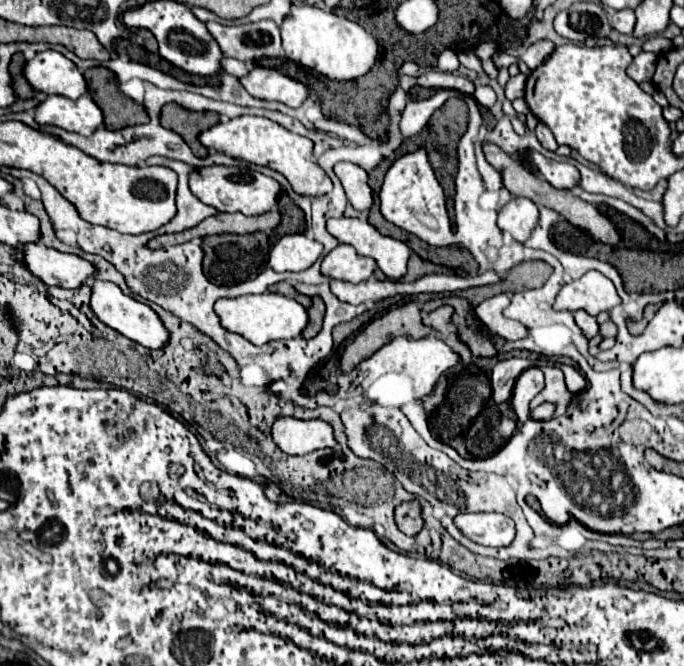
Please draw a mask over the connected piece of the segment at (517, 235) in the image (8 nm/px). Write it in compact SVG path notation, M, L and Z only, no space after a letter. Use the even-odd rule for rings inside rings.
M512 198L498 212L498 226L502 232L512 234L514 240L524 242L534 226L538 224L539 211L534 202L528 198Z

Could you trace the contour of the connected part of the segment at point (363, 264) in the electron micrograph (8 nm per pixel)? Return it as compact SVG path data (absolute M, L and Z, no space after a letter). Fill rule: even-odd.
M338 244L324 260L322 260L322 274L336 278L336 280L348 280L352 284L358 284L362 280L368 280L376 270L374 258L358 256L350 244Z

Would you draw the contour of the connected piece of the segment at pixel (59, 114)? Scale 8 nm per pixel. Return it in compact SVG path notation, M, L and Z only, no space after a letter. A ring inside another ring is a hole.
M84 94L78 100L70 100L66 96L48 96L36 108L34 118L38 124L54 124L80 136L92 136L92 132L104 122L102 110L90 94Z

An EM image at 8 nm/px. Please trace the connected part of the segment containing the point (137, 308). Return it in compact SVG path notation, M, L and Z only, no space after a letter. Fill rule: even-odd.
M94 280L94 286L92 286L92 298L90 298L90 306L94 310L94 314L106 324L110 326L112 330L124 334L126 338L146 346L146 348L152 348L152 350L158 350L158 348L164 348L168 342L170 342L170 332L166 330L166 326L162 324L160 316L144 302L136 300L134 296L128 296L124 294L114 282L104 282L104 280Z

